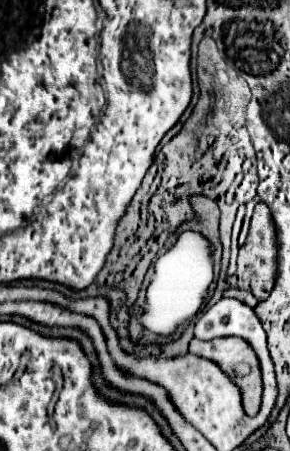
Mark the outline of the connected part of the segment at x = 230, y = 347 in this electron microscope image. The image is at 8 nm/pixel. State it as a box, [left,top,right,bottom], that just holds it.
[190,338,262,416]

